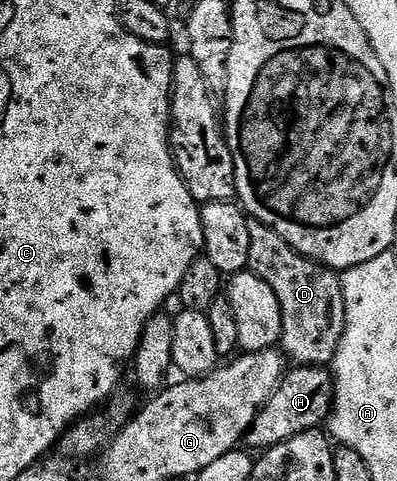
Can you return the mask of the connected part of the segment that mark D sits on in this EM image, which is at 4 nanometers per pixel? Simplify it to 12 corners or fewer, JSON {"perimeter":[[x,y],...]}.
{"perimeter":[[265,224],[241,229],[246,269],[279,305],[296,367],[335,356],[328,271]]}

